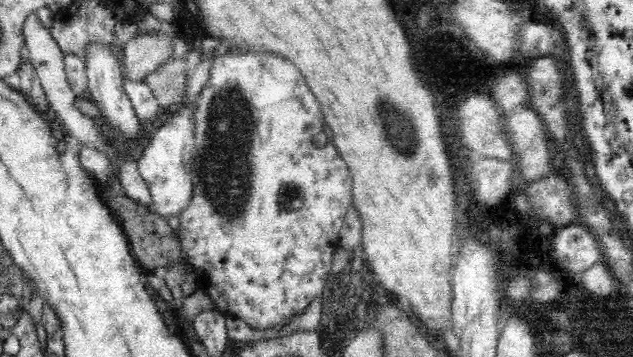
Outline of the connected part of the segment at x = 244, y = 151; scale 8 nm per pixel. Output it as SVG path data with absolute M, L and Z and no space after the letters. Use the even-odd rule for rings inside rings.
M248 52L220 55L213 59L209 71L209 79L201 93L197 95L196 115L194 116L195 151L189 159L189 174L191 174L193 196L186 209L180 215L180 242L182 253L194 267L198 278L198 288L202 289L219 310L227 316L244 321L251 329L267 331L274 327L287 325L296 315L302 314L315 298L319 298L329 285L329 274L335 250L340 245L340 229L342 228L346 211L352 205L352 175L345 160L340 157L335 145L327 142L325 147L317 147L313 141L315 135L323 133L324 118L316 95L309 89L299 69L285 61L285 58L273 53Z

